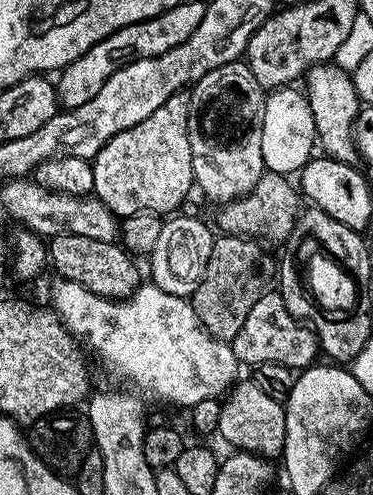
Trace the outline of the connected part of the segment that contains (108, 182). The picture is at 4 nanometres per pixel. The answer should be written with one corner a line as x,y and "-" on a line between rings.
188,93
171,95
147,120
119,132
91,159
93,194
118,219
140,210
168,215
194,189
191,140
187,136

